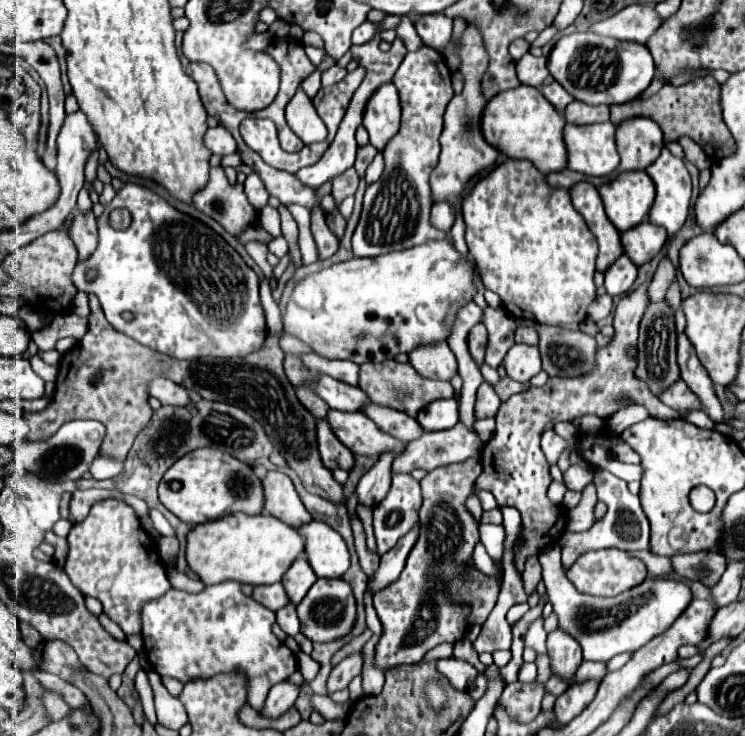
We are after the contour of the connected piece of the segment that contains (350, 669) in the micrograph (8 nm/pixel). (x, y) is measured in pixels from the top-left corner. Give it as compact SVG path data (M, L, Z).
M353 653L349 657L345 657L341 663L337 663L333 669L331 669L331 675L327 679L327 693L335 693L335 691L341 691L349 685L349 681L361 673L361 667L363 667L363 657L361 653Z

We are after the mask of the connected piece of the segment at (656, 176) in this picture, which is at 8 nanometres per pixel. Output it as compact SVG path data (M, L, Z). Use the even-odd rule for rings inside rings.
M667 147L661 149L661 155L657 157L657 161L653 161L647 169L645 169L653 183L655 183L655 189L657 189L657 197L655 197L655 203L649 211L649 221L655 223L655 225L661 225L667 229L669 235L673 235L687 219L687 211L689 211L689 201L691 201L691 177L689 177L689 171L683 163L683 159L675 157Z

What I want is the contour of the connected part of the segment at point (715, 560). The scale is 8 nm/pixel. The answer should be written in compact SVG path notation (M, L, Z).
M701 551L689 555L679 553L671 557L671 561L681 577L689 581L703 581L709 587L713 587L727 569L727 559L715 551Z

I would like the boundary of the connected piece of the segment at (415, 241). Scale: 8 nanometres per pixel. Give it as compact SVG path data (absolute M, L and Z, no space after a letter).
M421 47L415 53L407 53L401 67L393 77L397 87L403 117L399 133L387 143L385 171L381 179L367 187L363 199L363 211L353 233L351 245L355 257L377 257L391 251L415 247L427 239L449 239L447 233L437 231L429 223L431 213L431 187L429 175L439 161L439 135L443 129L443 113L453 99L451 71L445 65L445 57L431 47Z

